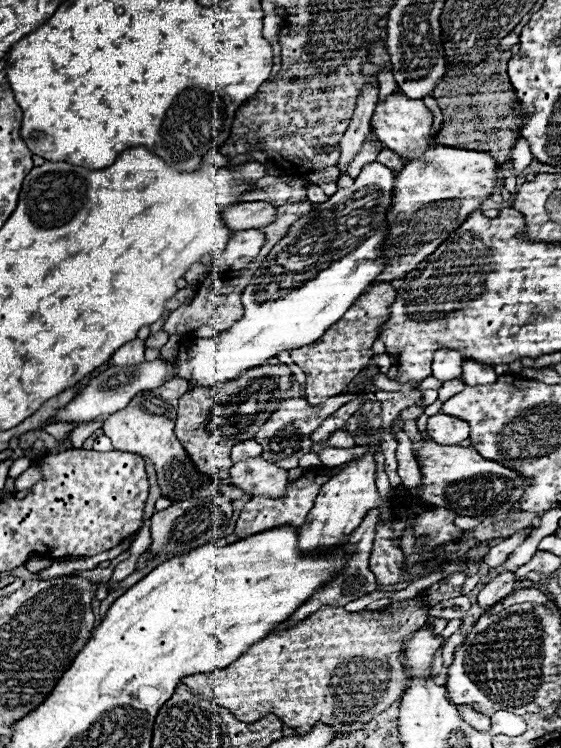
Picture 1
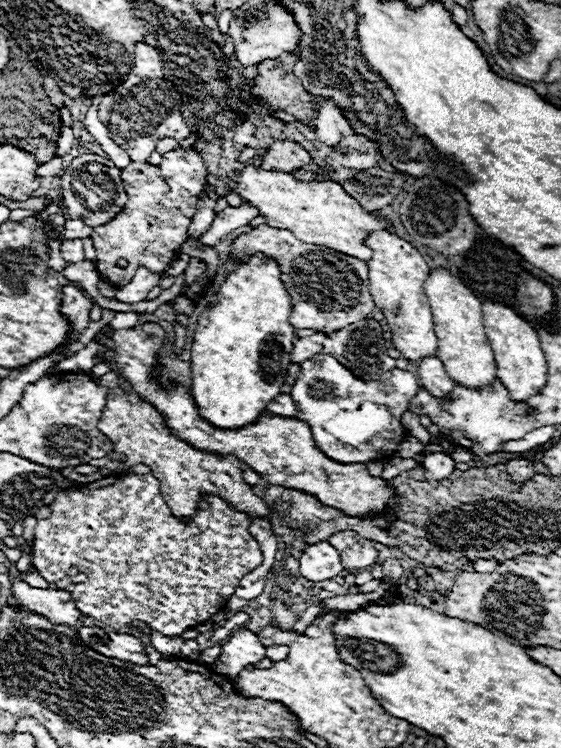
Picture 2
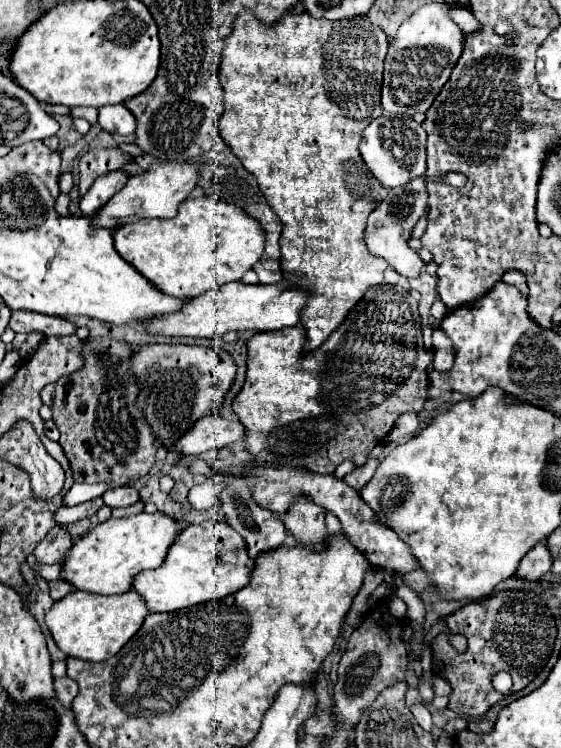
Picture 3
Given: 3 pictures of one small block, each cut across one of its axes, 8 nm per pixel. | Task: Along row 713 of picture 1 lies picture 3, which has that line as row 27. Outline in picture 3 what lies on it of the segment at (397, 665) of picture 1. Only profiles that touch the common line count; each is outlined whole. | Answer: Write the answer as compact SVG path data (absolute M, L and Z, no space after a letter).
M244 8L234 24L232 24L232 32L226 36L224 40L224 52L222 52L222 66L220 66L220 82L224 88L222 94L222 120L218 118L218 128L222 124L222 138L224 142L232 148L232 152L242 160L244 168L248 168L258 184L260 190L264 192L268 204L274 208L274 212L278 212L278 218L282 220L284 228L282 228L282 238L280 238L280 250L282 250L282 272L284 278L292 280L294 284L308 288L314 296L320 296L322 302L312 302L308 304L308 308L304 308L304 314L300 318L300 324L304 324L306 328L306 336L308 336L308 348L318 348L338 326L340 320L344 320L344 316L348 314L348 308L352 308L370 286L382 284L384 280L384 270L386 270L386 260L384 258L376 258L370 256L366 242L364 242L364 230L366 230L366 218L372 212L372 208L376 208L376 204L380 204L386 196L388 190L372 176L372 172L368 172L368 166L364 164L358 144L362 140L362 130L376 118L382 114L382 106L380 106L380 88L382 88L382 66L384 66L384 58L388 52L388 44L390 38L384 34L384 30L376 24L372 24L370 20L366 20L364 16L354 16L354 18L344 18L344 20L324 20L324 18L314 18L308 12L292 12L286 10L284 16L280 16L272 26L266 26L264 22L256 20L256 16L252 16L252 12L248 8Z

